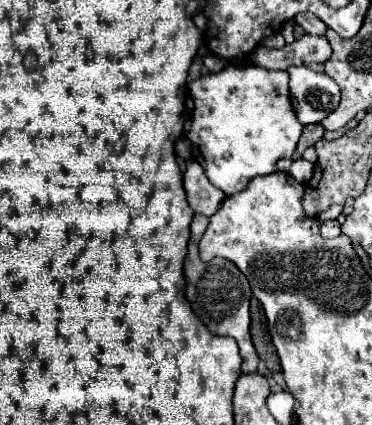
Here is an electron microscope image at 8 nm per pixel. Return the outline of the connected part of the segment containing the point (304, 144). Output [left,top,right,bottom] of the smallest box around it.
[296,125,326,155]

